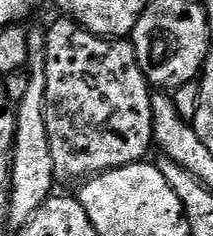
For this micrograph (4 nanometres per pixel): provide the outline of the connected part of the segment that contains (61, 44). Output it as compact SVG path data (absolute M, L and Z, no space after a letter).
M58 16L51 26L46 30L46 72L47 72L47 92L46 92L46 122L48 134L48 147L51 149L52 164L55 166L55 179L59 183L75 182L81 183L87 178L94 178L97 174L103 174L109 170L118 170L122 166L131 166L134 162L141 162L147 157L146 153L154 146L154 125L152 124L152 100L150 95L152 87L146 81L144 72L136 60L136 52L133 45L126 40L111 40L101 38L99 34L93 34L90 30L73 22L71 18Z

